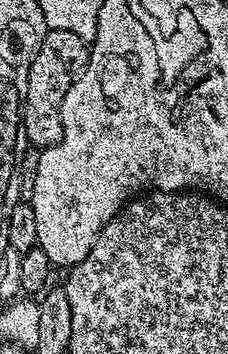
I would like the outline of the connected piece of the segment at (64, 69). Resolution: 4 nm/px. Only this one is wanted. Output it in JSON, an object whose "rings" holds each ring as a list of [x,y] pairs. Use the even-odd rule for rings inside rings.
{"rings":[[[48,29],[46,38],[42,38],[42,46],[38,46],[38,54],[34,54],[34,62],[30,66],[30,74],[26,82],[26,94],[22,105],[22,136],[31,147],[38,149],[58,146],[62,142],[62,102],[70,90],[70,86],[80,77],[84,67],[88,65],[90,51],[89,41],[78,38],[78,34],[70,34],[70,30]]]}

